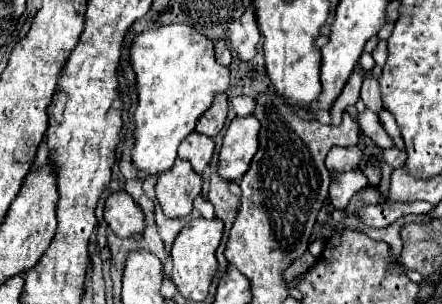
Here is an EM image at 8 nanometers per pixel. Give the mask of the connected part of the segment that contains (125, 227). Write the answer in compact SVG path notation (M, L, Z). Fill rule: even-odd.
M113 192L105 202L103 218L107 226L121 238L131 238L135 234L141 234L145 228L145 216L141 208L133 202L133 198L125 192Z

